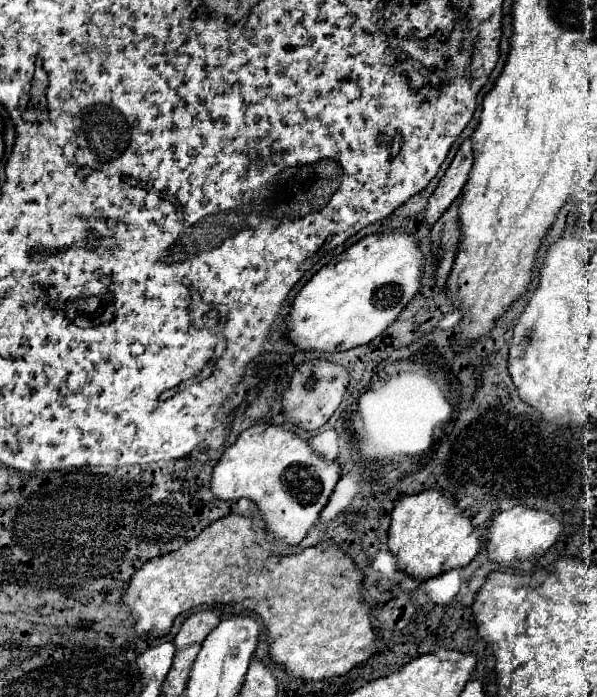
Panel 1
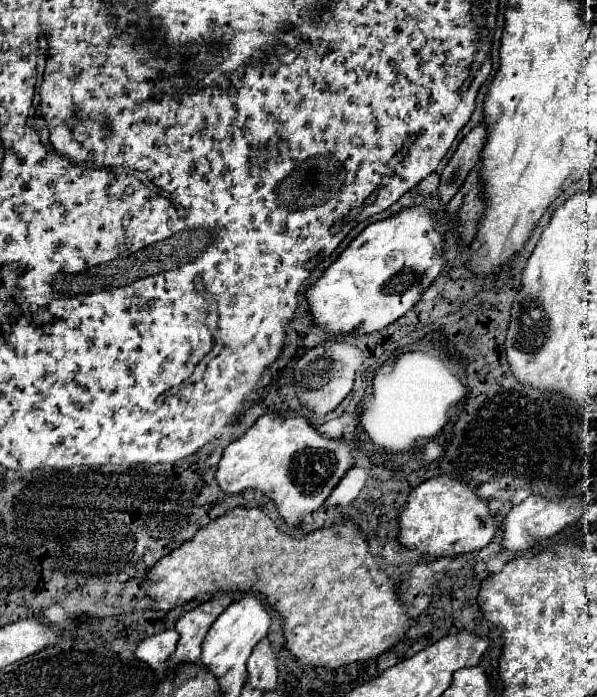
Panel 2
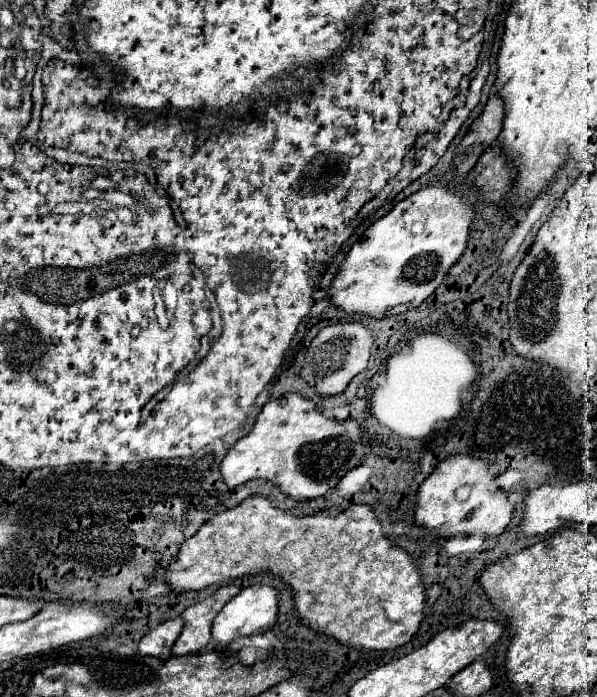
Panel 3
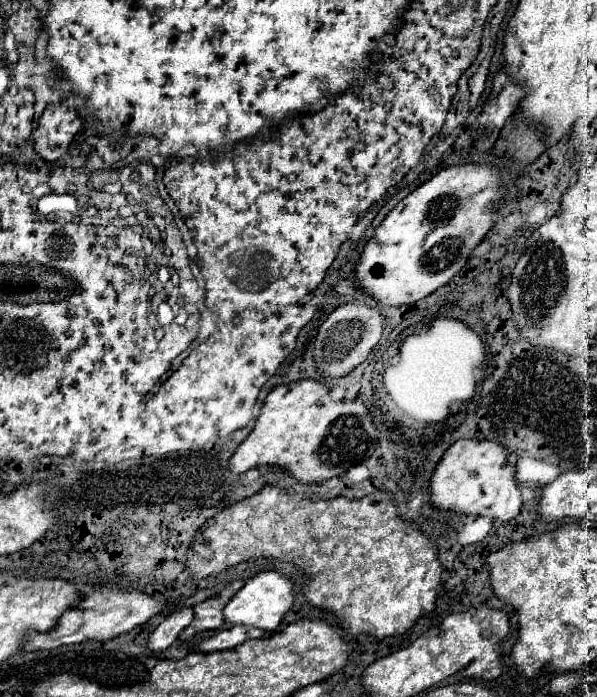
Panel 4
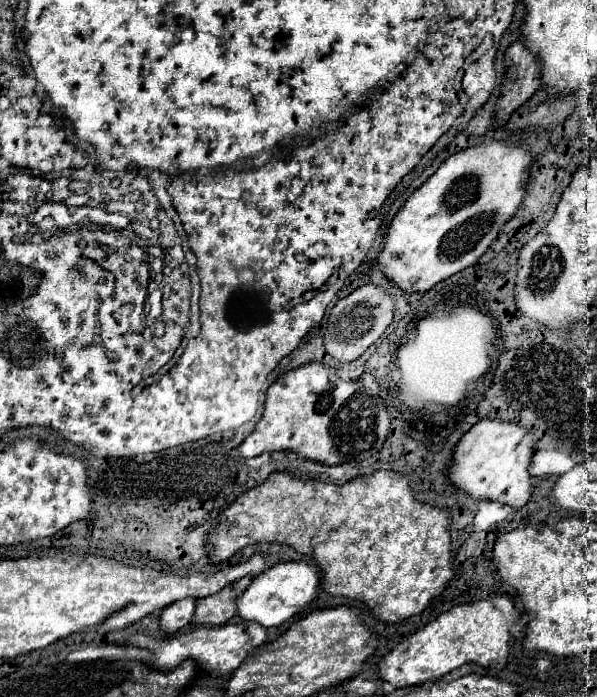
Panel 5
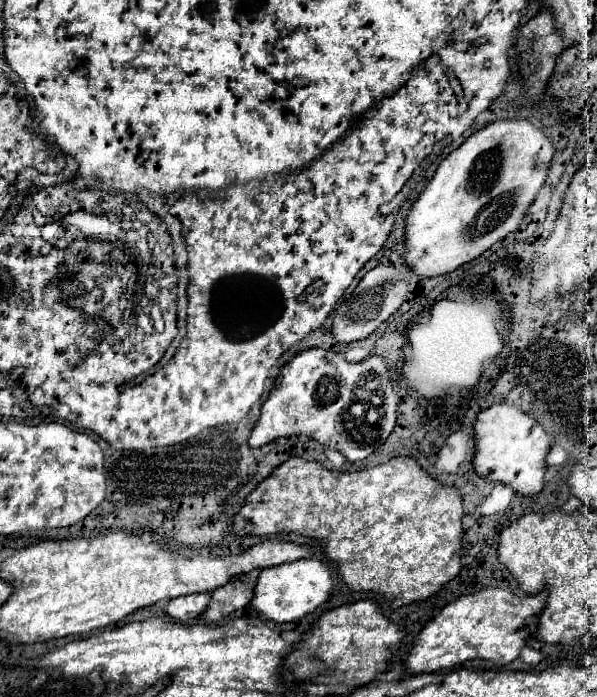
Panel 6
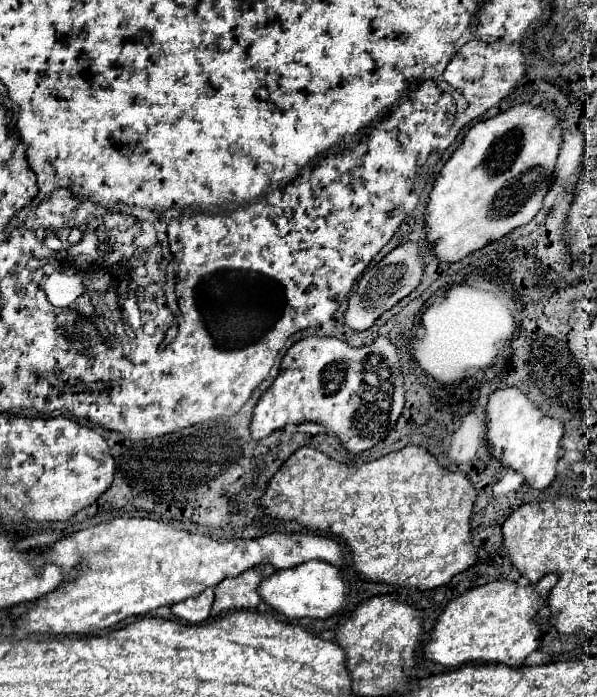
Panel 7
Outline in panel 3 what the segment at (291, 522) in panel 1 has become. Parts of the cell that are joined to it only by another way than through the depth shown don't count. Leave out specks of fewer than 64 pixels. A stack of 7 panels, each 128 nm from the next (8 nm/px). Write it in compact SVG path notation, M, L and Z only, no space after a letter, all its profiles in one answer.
M286 394L284 398L272 400L262 408L250 434L240 438L224 456L220 464L220 474L222 474L222 482L228 488L236 488L240 484L246 484L248 480L264 478L274 482L282 494L292 496L294 500L312 500L324 496L330 488L336 486L336 482L348 470L362 464L362 456L364 456L362 432L356 420L336 422L332 418L326 418L320 410L316 410L314 402L302 398L300 394Z

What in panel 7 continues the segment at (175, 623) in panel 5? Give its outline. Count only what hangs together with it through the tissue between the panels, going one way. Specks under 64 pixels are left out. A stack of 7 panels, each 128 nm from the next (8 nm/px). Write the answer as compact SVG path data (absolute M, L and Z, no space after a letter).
M208 588L208 590L204 590L202 594L194 596L194 598L186 598L182 602L178 602L178 604L172 604L170 610L172 610L174 616L184 618L186 622L198 624L198 622L208 620L212 602L214 602L214 588Z

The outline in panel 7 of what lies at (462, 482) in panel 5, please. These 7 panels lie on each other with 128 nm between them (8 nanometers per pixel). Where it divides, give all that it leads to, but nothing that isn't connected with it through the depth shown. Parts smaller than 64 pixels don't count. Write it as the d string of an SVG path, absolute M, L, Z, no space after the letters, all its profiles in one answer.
M518 388L496 390L488 400L486 428L490 454L504 466L520 472L530 488L542 490L554 480L564 426L554 418L544 418L524 392L518 392Z

